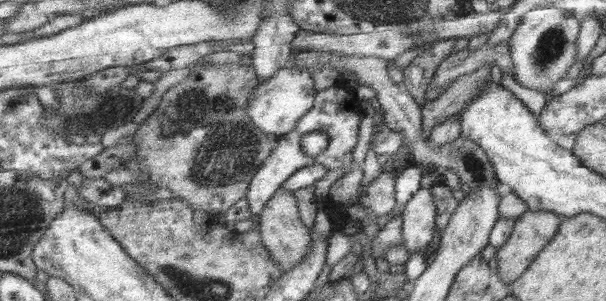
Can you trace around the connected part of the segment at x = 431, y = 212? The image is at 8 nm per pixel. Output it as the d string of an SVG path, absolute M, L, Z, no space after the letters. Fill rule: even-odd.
M434 185L423 187L408 202L405 213L404 246L414 253L424 254L438 235L439 205L436 203Z

